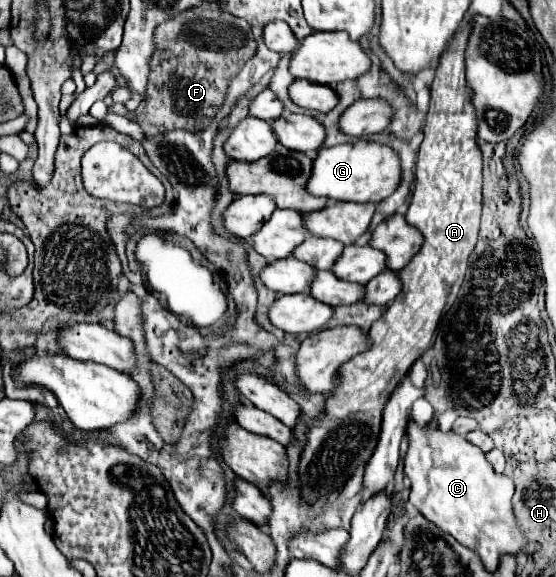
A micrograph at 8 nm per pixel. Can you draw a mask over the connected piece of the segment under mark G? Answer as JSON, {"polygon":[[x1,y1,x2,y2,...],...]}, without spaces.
{"polygon":[[359,139,357,143,345,143,345,145,319,149,307,189,311,195,329,197,335,201,379,203,399,187,399,181,401,181,401,159,397,151,391,149,389,145]]}

